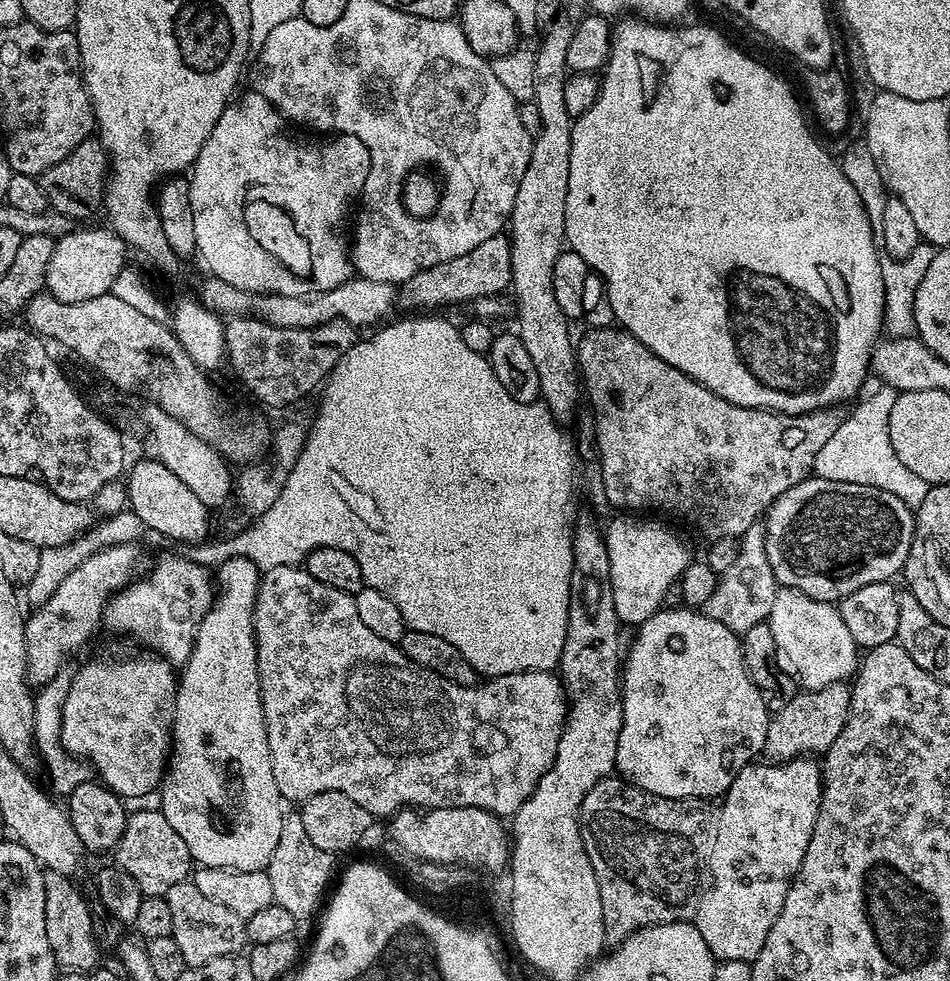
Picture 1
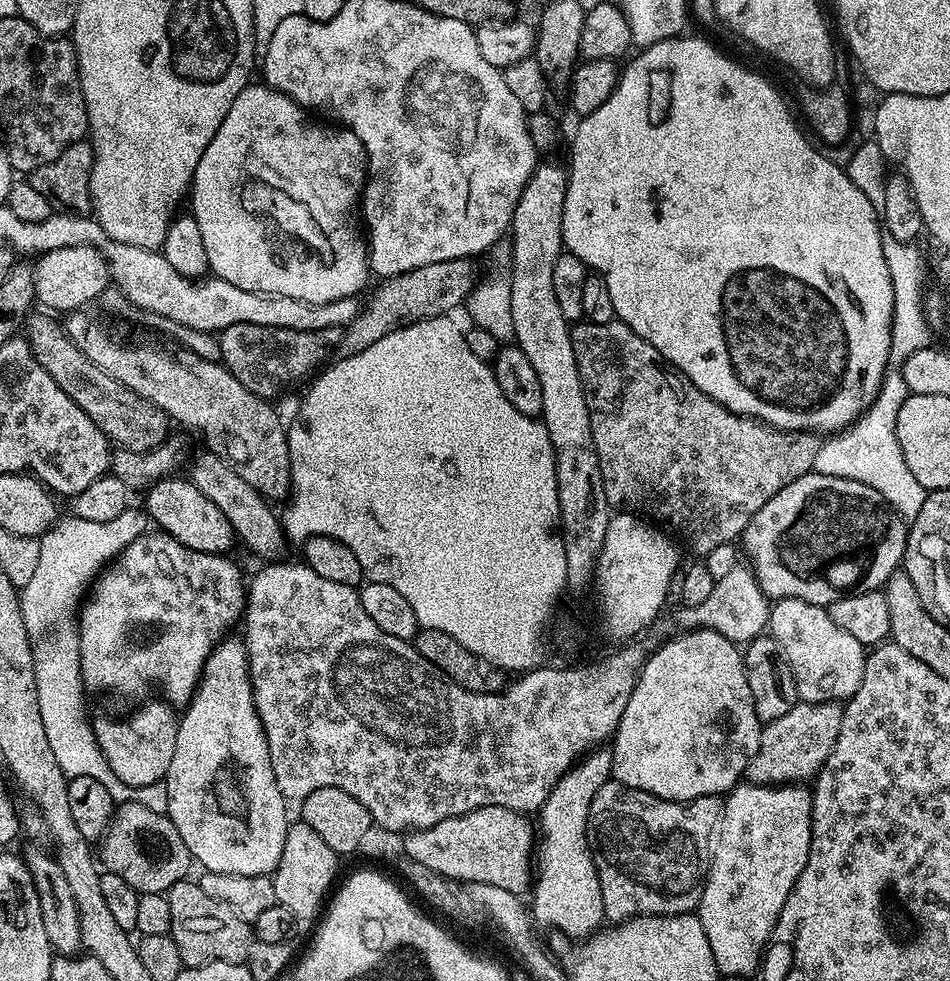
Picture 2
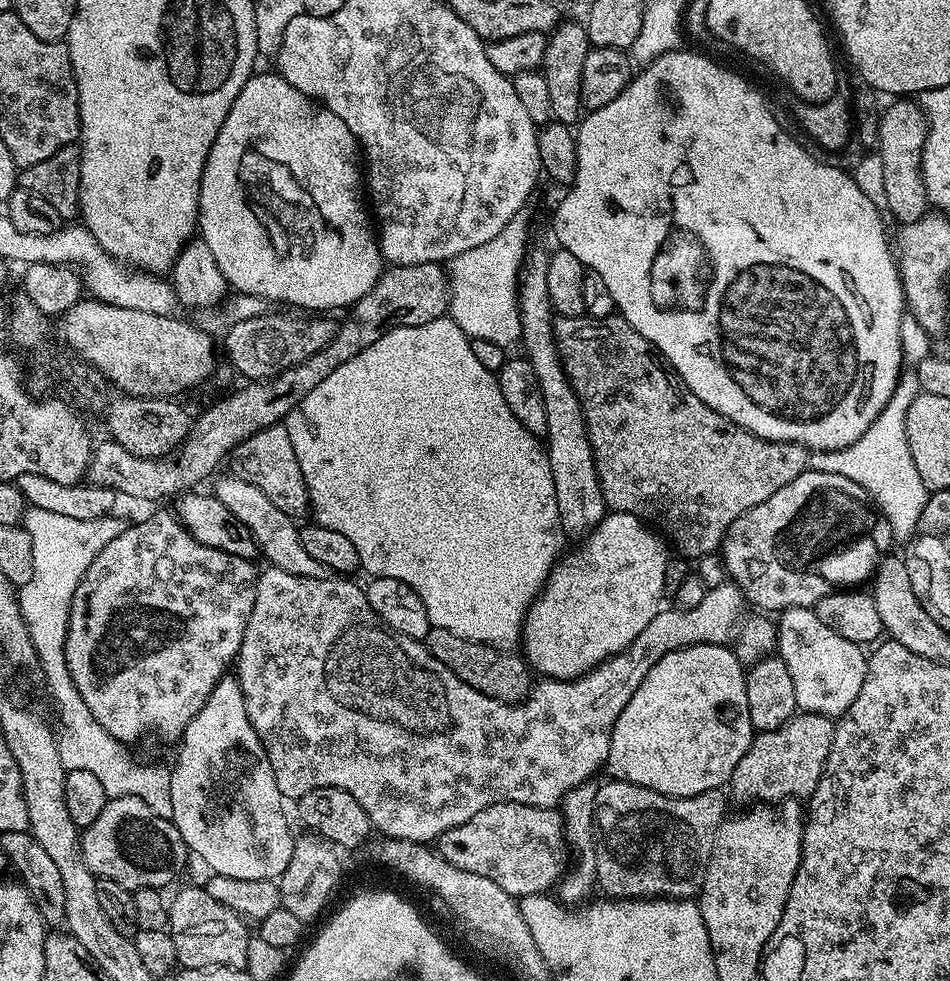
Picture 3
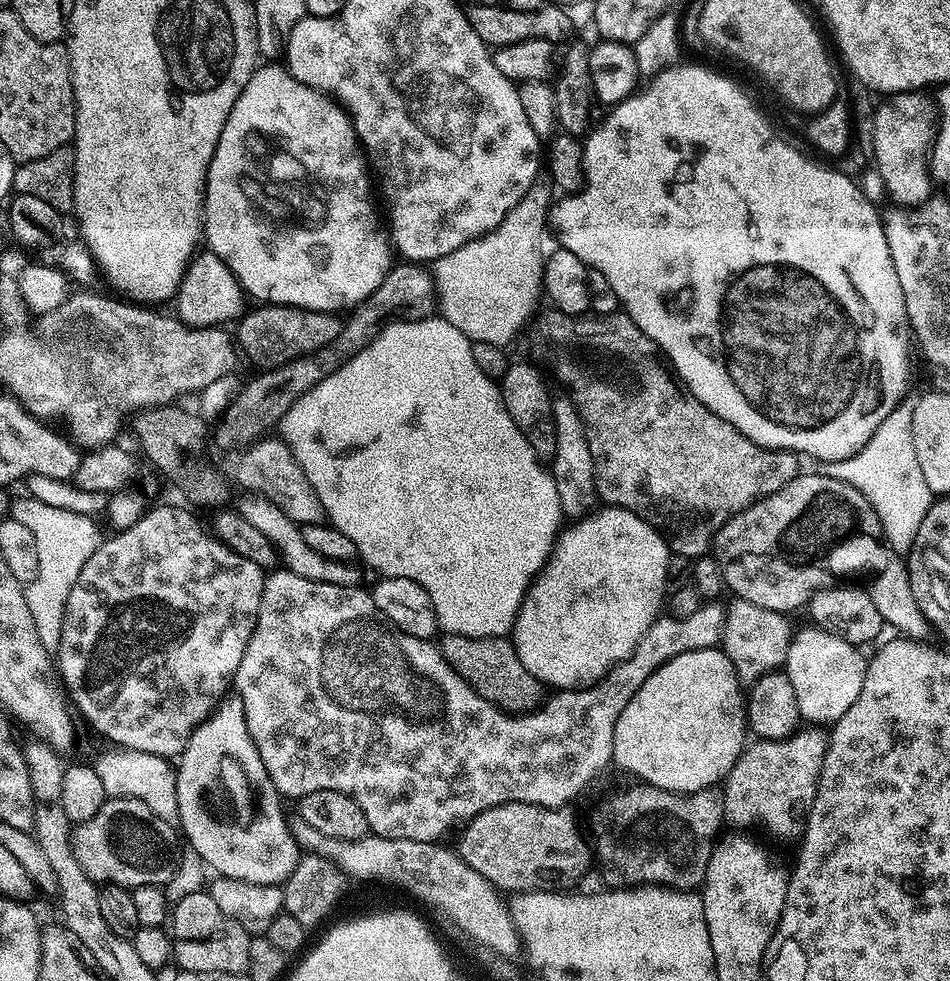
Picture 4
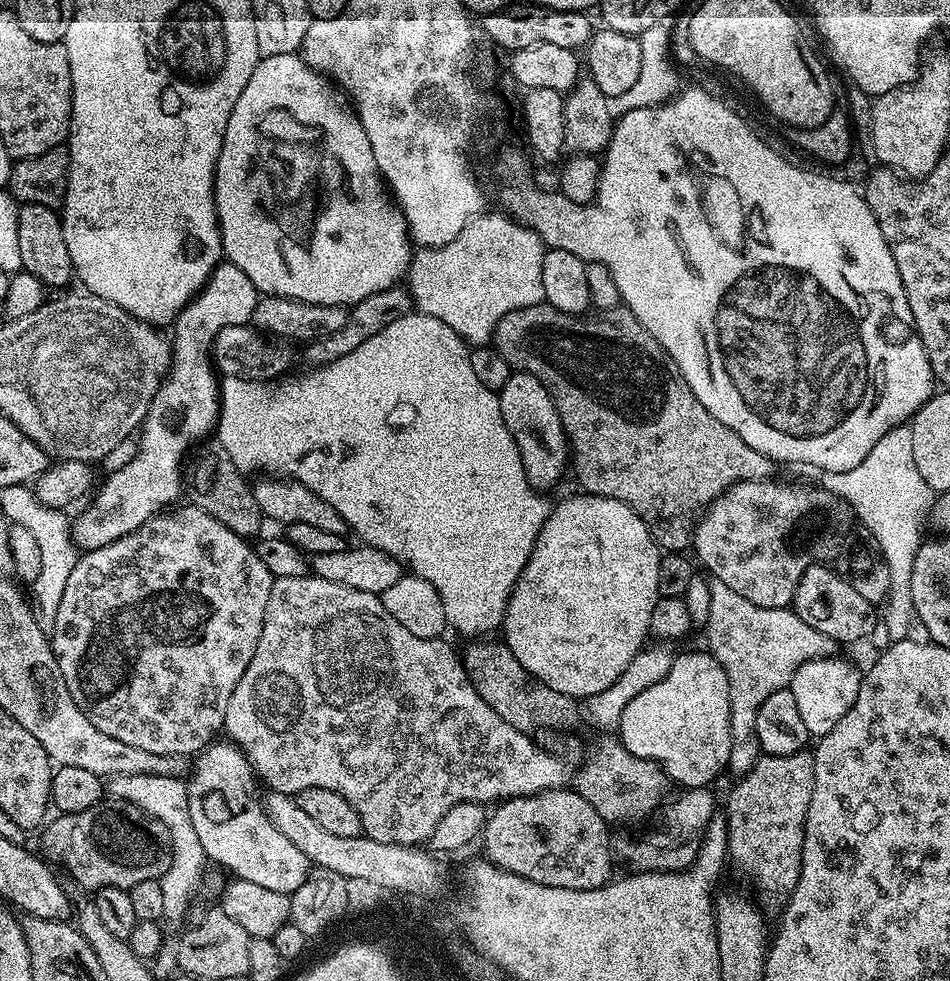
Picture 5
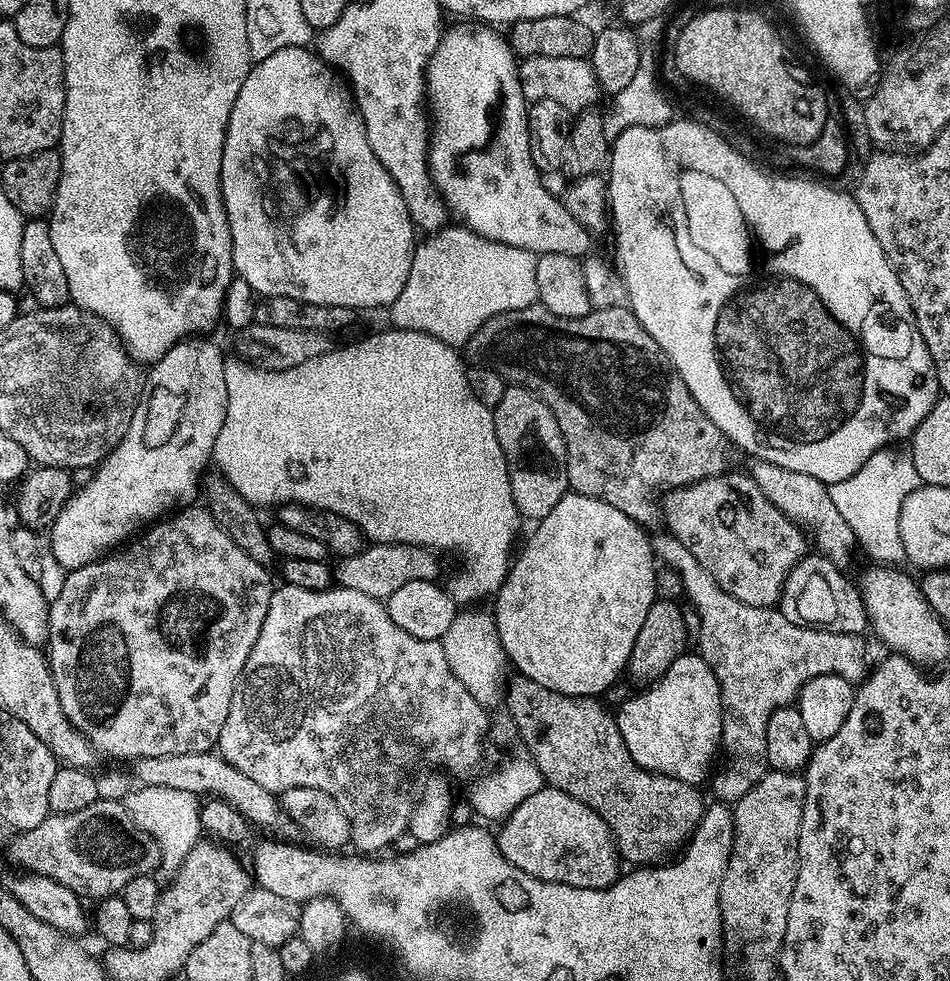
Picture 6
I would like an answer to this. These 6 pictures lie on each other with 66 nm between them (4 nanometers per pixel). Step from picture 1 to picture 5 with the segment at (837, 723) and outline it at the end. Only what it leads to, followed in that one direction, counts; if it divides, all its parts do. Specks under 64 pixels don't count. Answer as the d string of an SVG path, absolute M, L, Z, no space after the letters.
M805 750L789 756L765 756L746 775L735 781L728 796L728 856L730 864L744 876L752 879L756 887L755 895L765 909L787 904L802 870L802 850L804 849L804 823L810 810L810 798L814 790L814 766L812 752Z

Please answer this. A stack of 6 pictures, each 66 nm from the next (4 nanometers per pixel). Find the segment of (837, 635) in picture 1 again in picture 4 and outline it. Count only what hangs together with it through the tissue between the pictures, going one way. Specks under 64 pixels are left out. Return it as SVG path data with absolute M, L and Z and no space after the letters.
M807 626L795 633L788 646L786 671L794 695L798 697L798 710L801 721L812 726L831 726L835 724L862 690L862 678L866 678L868 661L865 653L857 645L846 642L841 636L826 632L823 628Z

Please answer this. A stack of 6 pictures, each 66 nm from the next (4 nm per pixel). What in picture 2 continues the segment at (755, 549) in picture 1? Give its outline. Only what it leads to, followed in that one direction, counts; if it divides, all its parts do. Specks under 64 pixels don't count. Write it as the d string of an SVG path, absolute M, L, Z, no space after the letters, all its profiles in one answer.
M738 566L730 570L730 574L716 581L714 590L698 606L689 608L680 606L671 614L672 620L677 624L677 629L691 630L694 628L705 628L722 634L737 646L747 645L749 640L761 635L770 624L770 601L758 586L756 575L752 573L751 567Z

